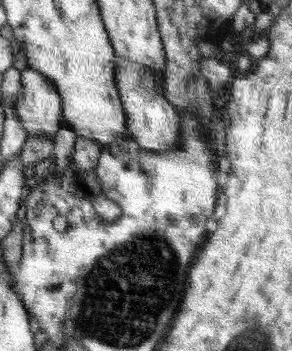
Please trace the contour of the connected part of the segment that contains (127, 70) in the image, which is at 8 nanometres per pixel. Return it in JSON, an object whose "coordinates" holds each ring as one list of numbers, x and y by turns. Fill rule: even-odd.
{"coordinates":[[116,57,115,84,123,110,126,114,126,129,133,137,133,141,144,149,153,152,165,152,179,148,179,114,157,89,148,66]]}

